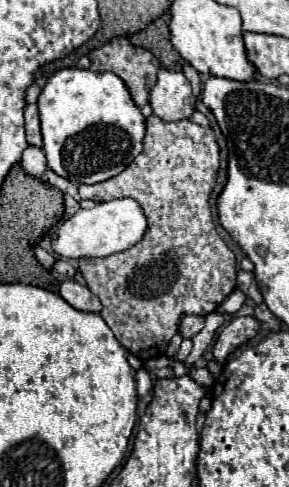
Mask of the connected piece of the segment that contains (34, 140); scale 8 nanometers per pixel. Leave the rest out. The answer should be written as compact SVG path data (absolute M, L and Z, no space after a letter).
M26 105L26 109L24 109L24 127L26 127L26 141L28 141L28 145L42 147L40 121L38 121L36 105Z

